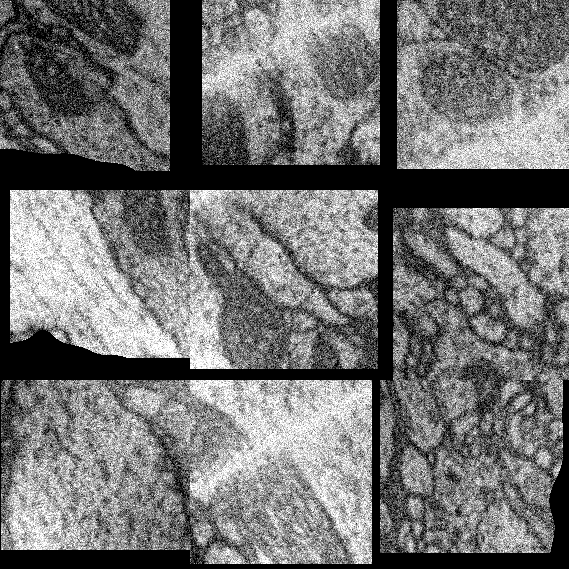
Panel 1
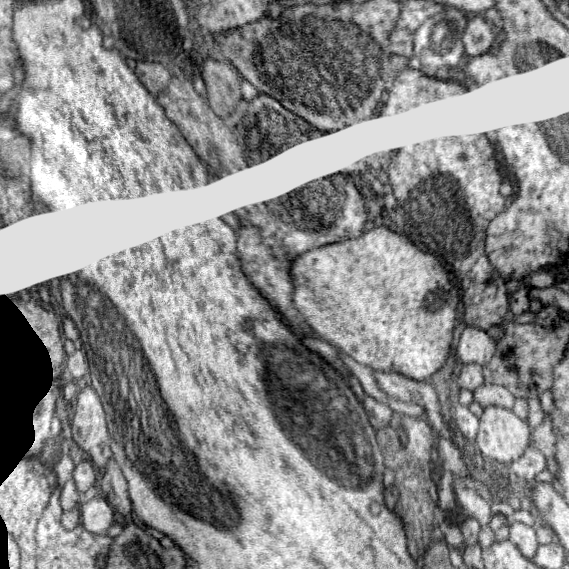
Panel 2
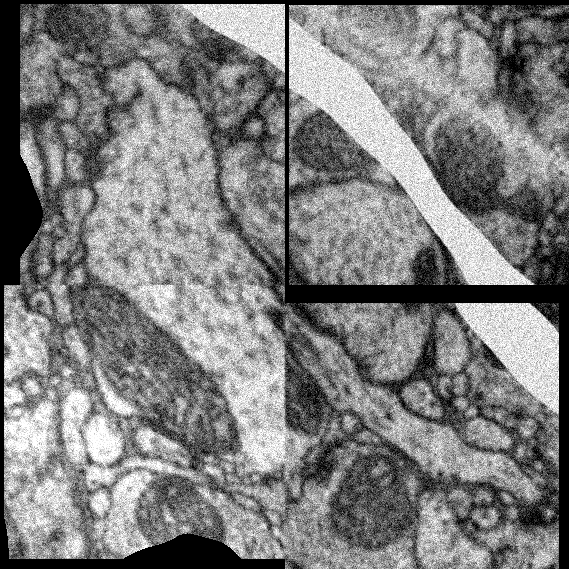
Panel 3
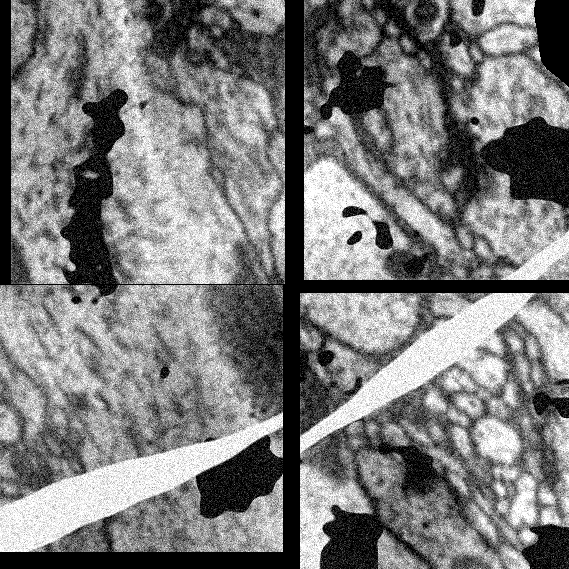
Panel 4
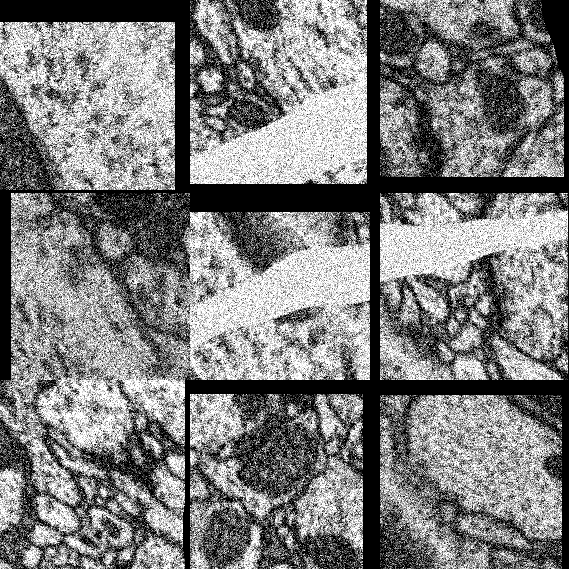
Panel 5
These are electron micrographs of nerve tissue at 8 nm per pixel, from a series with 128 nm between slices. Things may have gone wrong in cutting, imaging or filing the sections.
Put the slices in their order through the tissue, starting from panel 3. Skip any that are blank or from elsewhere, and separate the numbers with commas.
3, 1, 2, 5, 4

